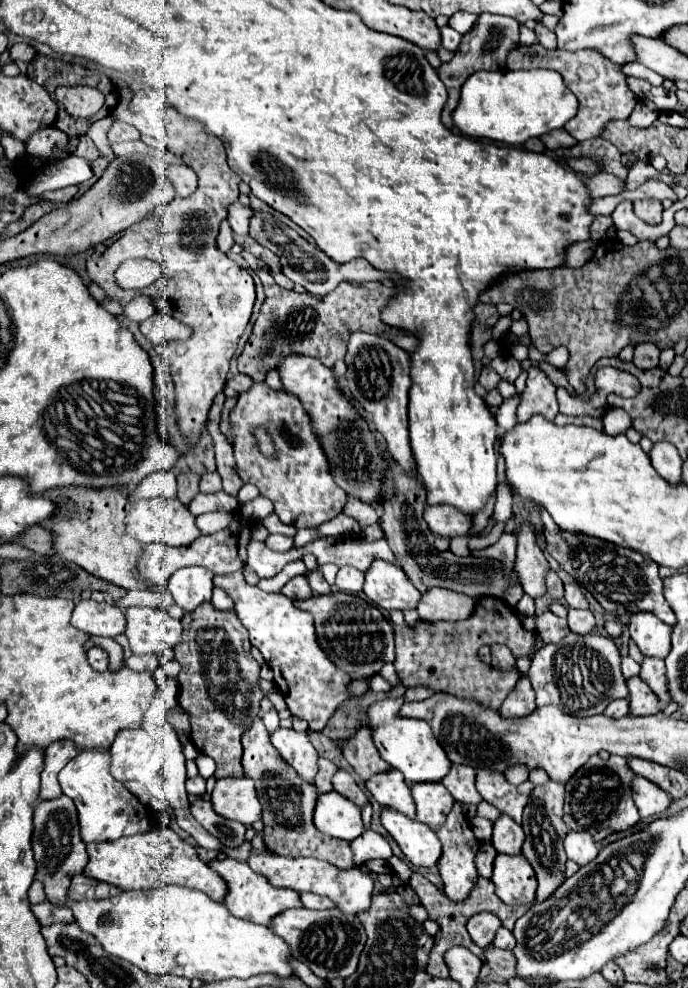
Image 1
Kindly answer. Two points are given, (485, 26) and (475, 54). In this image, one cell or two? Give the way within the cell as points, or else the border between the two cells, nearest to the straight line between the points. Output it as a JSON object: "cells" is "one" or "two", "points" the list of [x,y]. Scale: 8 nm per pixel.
{"cells":"one","points":[[481,40]]}

